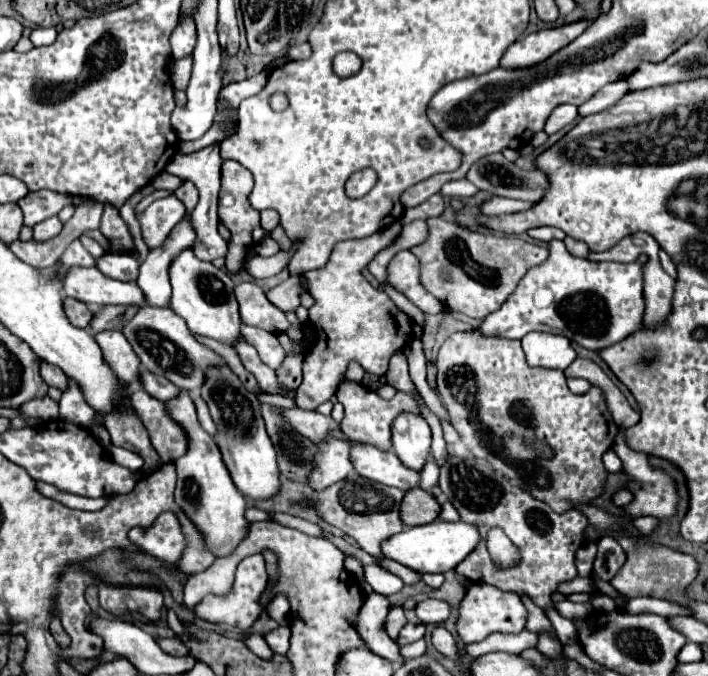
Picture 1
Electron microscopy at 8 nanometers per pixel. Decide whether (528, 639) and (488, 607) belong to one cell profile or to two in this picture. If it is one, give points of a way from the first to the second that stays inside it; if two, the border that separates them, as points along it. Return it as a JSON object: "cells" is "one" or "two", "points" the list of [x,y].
{"cells":"two","points":[[465,645],[482,642],[483,640],[485,640],[485,638],[487,638],[487,636],[490,636],[493,632],[517,633],[522,632],[524,629]]}

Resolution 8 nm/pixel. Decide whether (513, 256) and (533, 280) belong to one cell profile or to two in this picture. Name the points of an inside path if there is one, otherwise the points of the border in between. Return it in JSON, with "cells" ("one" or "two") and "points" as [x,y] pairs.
{"cells":"two","points":[[480,321],[489,314],[496,312],[515,291],[521,278],[531,268],[538,266],[548,258],[548,248]]}

